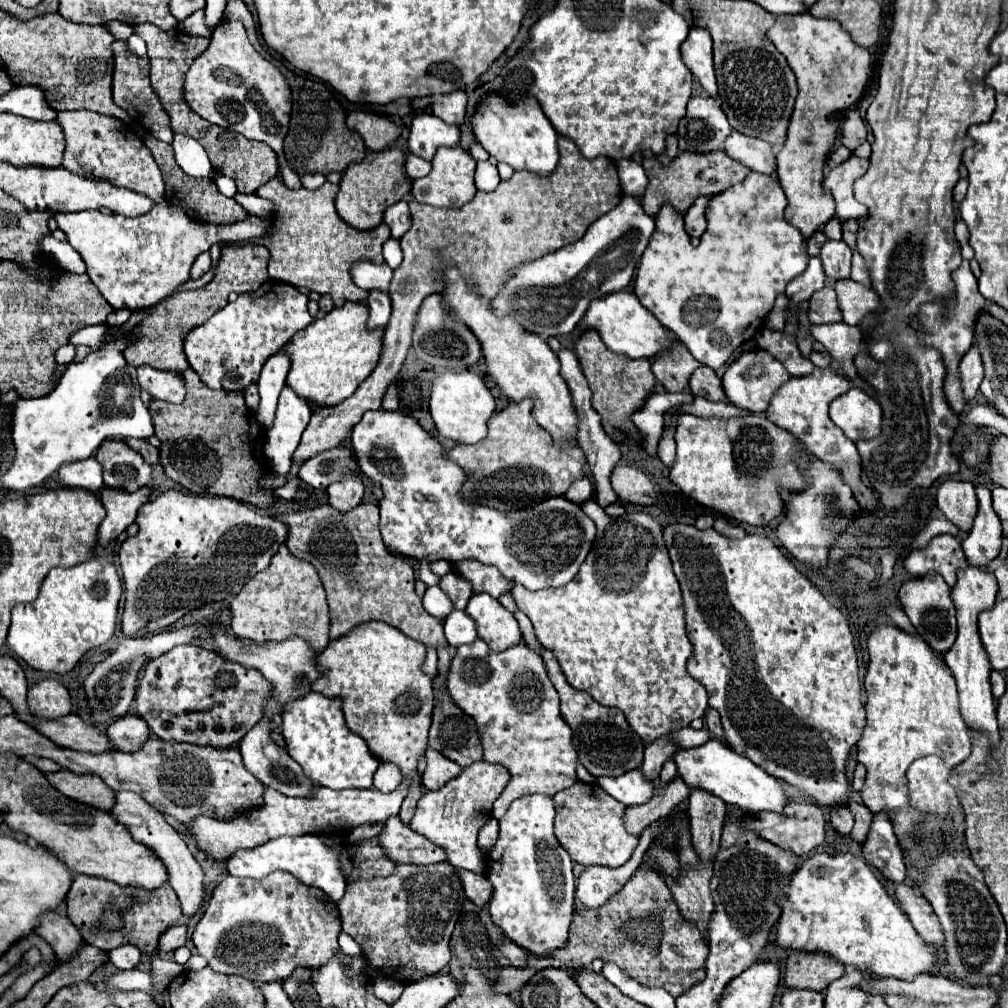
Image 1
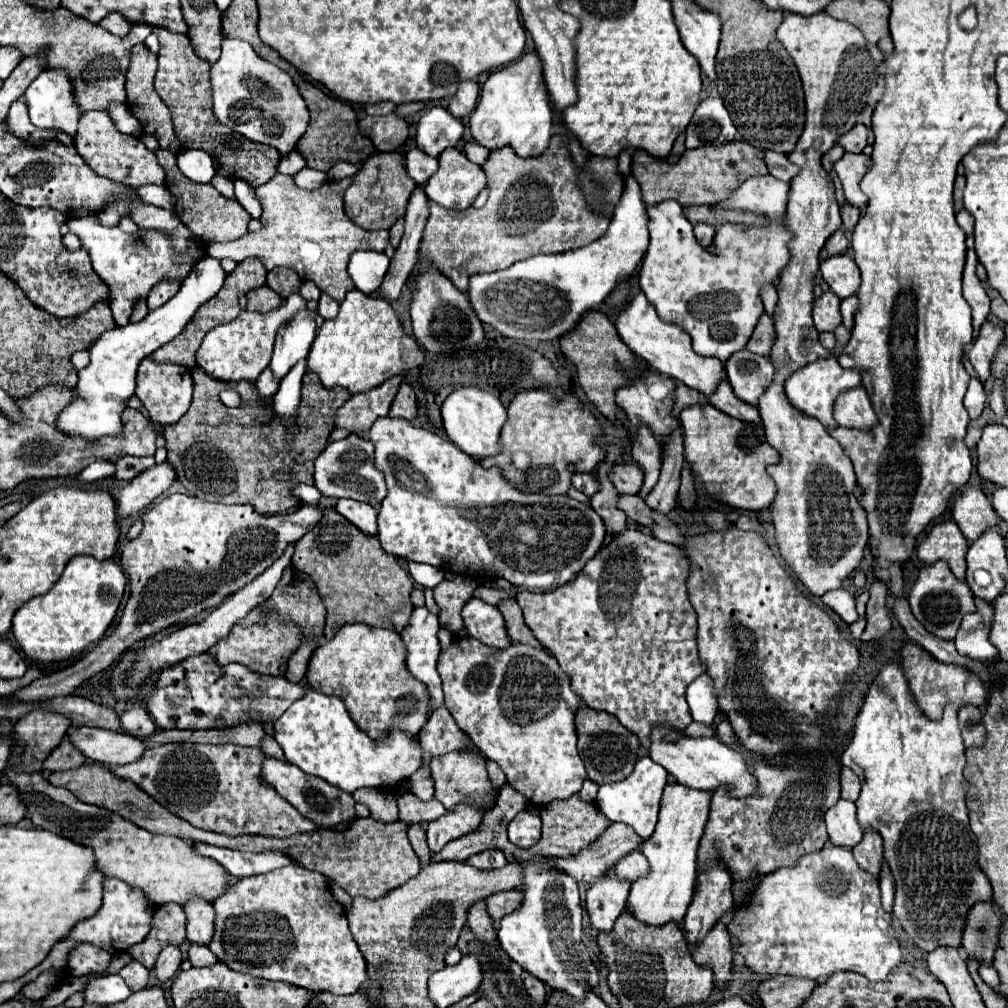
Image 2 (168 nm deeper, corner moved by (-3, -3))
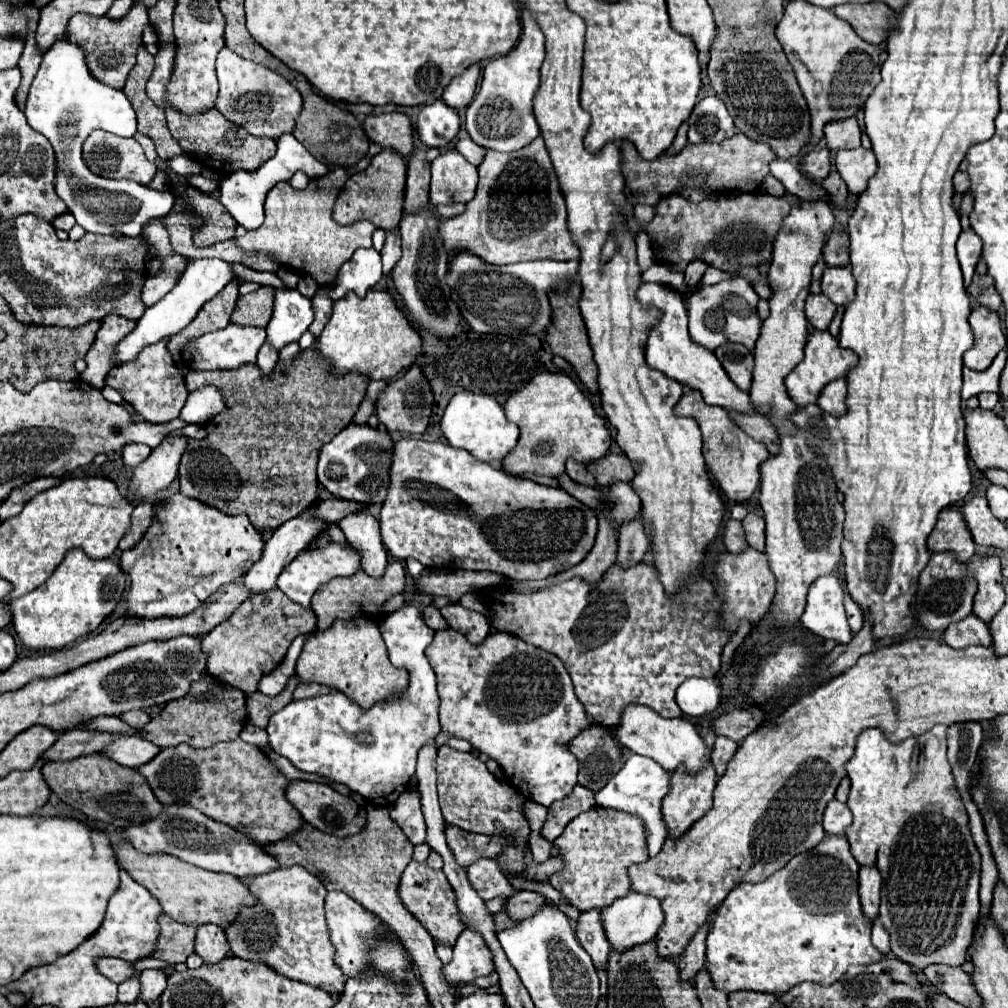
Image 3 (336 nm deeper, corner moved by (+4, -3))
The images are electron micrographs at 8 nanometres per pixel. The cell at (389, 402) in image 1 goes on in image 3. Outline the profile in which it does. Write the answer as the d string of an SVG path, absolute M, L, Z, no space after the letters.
M410 366L402 378L392 380L388 384L388 388L378 396L378 402L376 402L376 416L388 428L388 432L422 434L428 426L430 412L432 412L430 384L426 382L426 378L418 366Z

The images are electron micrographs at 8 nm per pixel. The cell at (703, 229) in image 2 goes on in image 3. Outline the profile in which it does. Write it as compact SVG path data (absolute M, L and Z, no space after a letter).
M694 258L694 260L686 266L686 270L684 270L686 284L688 284L688 286L696 286L696 284L700 282L702 274L706 272L706 268L708 268L708 264L706 264L702 258Z

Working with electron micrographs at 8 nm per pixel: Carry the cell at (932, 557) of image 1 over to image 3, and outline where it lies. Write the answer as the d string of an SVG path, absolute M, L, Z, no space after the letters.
M942 510L938 514L938 522L928 536L928 550L930 552L954 552L958 562L968 562L974 556L974 542L972 536L960 516L958 510Z

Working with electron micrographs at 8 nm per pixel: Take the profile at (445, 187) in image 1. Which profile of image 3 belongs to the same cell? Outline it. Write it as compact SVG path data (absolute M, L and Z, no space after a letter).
M456 150L442 152L432 162L432 182L430 182L430 202L432 206L470 202L474 198L478 184L476 166L468 164L464 156Z

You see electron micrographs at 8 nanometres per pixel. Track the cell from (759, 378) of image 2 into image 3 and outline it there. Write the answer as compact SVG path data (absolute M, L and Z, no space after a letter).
M724 344L714 350L722 368L730 376L730 380L744 392L752 386L752 370L754 370L754 354L742 344Z

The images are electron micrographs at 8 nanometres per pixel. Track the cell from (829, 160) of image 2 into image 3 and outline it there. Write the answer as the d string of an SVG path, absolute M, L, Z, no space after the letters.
M828 148L812 150L802 158L802 170L818 182L822 182L830 174L830 168L832 168L832 164L830 164L830 150Z

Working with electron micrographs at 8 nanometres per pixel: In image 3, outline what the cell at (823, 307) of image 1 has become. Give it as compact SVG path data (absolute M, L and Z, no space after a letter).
M810 294L806 300L806 318L816 330L826 330L834 318L836 306L824 294Z

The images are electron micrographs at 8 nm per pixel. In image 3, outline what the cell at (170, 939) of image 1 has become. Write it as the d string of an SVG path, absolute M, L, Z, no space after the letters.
M150 968L150 970L140 972L140 984L142 984L140 1000L150 1002L150 1000L158 998L166 988L166 978L168 976L166 976L164 968Z

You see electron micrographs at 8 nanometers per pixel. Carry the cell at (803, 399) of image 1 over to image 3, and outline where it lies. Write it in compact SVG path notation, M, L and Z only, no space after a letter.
M814 330L808 338L808 344L806 344L806 356L804 360L784 378L784 384L786 384L786 390L788 390L788 396L800 406L808 406L808 404L816 404L818 402L818 396L824 388L824 384L830 384L832 380L836 378L842 378L846 376L852 366L858 364L858 356L852 352L852 350L844 350L838 346L838 340L830 336L828 330L820 332L820 330Z

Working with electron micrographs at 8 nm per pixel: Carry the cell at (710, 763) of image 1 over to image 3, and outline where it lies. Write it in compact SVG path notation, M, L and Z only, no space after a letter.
M628 706L622 712L622 722L616 728L618 742L630 748L636 754L644 754L658 762L664 770L674 772L678 766L684 766L686 774L700 772L706 764L710 764L710 750L704 744L704 738L696 730L688 718L660 718L660 714L650 712L644 706Z

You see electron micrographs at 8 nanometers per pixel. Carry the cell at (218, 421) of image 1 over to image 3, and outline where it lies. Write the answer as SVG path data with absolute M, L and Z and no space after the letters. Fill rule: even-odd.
M312 348L302 350L300 356L286 368L286 374L280 372L280 364L276 366L276 370L270 376L262 376L256 364L238 368L236 372L198 372L198 370L188 370L186 372L186 388L188 388L188 392L194 392L194 390L204 388L204 386L216 386L222 392L222 396L224 396L226 408L220 414L216 414L212 420L206 422L206 432L208 432L206 438L202 438L202 440L188 438L188 446L186 446L184 454L182 454L182 462L180 462L180 470L178 470L180 492L184 496L196 498L196 500L200 500L200 502L204 502L204 504L208 504L212 508L218 508L218 510L222 510L226 514L240 514L240 512L244 512L244 514L248 514L248 518L254 524L254 528L260 530L260 532L266 530L266 528L270 528L270 530L278 528L280 524L284 524L286 520L302 514L308 506L312 506L316 502L316 498L318 498L318 494L316 494L316 490L318 490L318 480L316 480L318 452L320 452L320 448L326 442L330 442L342 428L346 428L350 424L354 412L358 410L360 402L364 400L364 386L366 384L368 384L368 380L364 380L364 376L328 376L328 364L324 364L324 360L320 360L320 356L316 356L316 350L312 350ZM266 480L270 480L274 484L272 490L264 488Z

